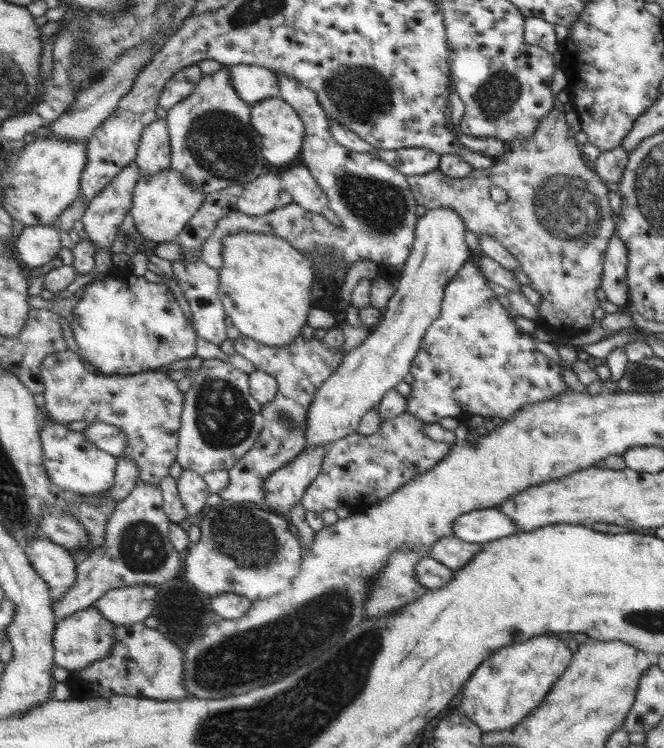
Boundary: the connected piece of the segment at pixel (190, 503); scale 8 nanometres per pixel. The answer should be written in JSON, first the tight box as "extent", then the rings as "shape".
{"extent":[178,470,210,516],"shape":[[[194,470],[182,471],[178,479],[179,496],[186,510],[193,516],[203,514],[208,507],[207,498],[210,492],[208,483],[205,479]]]}

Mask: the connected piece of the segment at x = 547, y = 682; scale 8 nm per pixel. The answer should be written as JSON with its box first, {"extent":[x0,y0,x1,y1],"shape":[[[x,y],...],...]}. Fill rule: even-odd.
{"extent":[460,634,573,732],"shape":[[[553,634],[507,646],[485,660],[481,670],[473,674],[462,690],[460,708],[464,716],[473,719],[484,732],[497,732],[519,725],[547,698],[553,685],[560,680],[561,673],[572,664],[573,646],[569,646],[568,637]]]}

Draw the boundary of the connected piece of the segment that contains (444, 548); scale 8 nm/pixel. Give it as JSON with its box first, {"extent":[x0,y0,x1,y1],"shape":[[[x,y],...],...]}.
{"extent":[429,535,483,572],"shape":[[[453,535],[445,536],[432,546],[429,557],[443,562],[445,566],[456,572],[468,562],[471,562],[476,554],[483,550],[483,545],[481,543],[465,542],[465,540]]]}

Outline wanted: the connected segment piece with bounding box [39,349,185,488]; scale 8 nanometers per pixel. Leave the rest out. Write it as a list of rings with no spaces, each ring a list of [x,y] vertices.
[[[65,349],[61,353],[50,355],[44,360],[39,373],[45,384],[44,407],[55,423],[70,423],[84,421],[91,423],[106,423],[117,427],[129,436],[128,447],[122,456],[134,460],[140,470],[140,481],[157,485],[163,482],[169,474],[171,466],[178,462],[178,445],[180,443],[181,418],[184,412],[185,393],[179,390],[177,382],[171,380],[167,373],[148,371],[133,375],[94,375],[89,372],[89,366],[81,361],[81,354]]]

